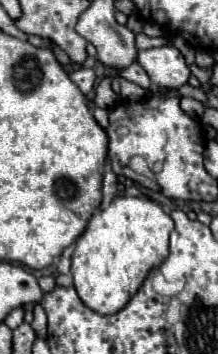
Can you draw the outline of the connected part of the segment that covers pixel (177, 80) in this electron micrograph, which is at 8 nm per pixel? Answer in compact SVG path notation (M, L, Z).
M175 46L139 50L137 62L149 74L155 88L177 88L189 80L189 66Z

